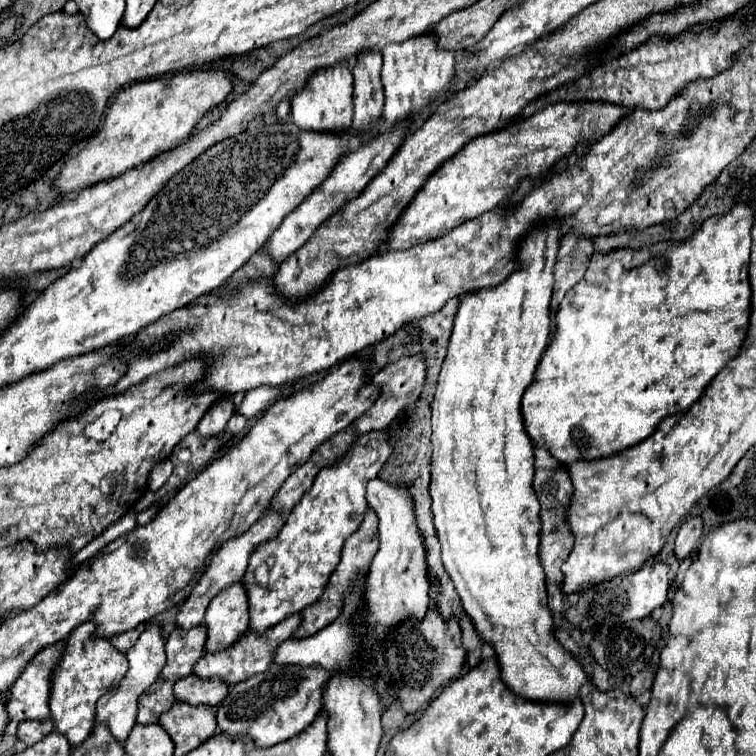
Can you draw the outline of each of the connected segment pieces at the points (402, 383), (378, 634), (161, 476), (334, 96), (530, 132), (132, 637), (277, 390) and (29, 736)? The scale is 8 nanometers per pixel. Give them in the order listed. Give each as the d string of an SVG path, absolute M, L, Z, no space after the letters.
M414 355L414 357L404 357L384 369L380 369L372 379L370 383L376 385L380 389L380 395L378 399L374 401L374 405L366 411L366 433L370 431L382 431L386 429L392 419L404 409L408 407L410 403L414 403L418 397L420 397L420 391L422 391L422 385L424 385L424 377L426 377L426 367L424 367L424 361L420 359L420 355Z
M372 479L368 483L368 505L376 511L380 525L380 547L370 563L368 579L366 579L366 617L362 619L372 627L376 641L380 641L388 627L408 619L408 615L416 615L422 619L430 607L430 581L428 581L428 567L426 567L426 547L416 525L416 511L414 511L414 497L410 493L408 483L386 483L382 479Z
M164 459L164 461L156 463L156 465L152 467L150 475L148 475L148 487L150 487L150 491L158 491L158 489L166 483L166 479L170 477L170 473L172 473L172 463L170 463L170 459Z
M340 63L330 69L320 69L306 85L304 91L292 97L292 121L304 131L346 133L352 125L354 101L352 101L352 73L348 65Z
M556 103L520 123L474 137L454 157L444 161L444 165L428 175L426 183L402 211L396 225L390 227L386 249L398 251L426 243L446 235L452 227L468 219L492 211L494 207L502 205L504 199L508 199L524 175L532 179L546 175L552 169L552 163L574 151L580 139L596 143L602 135L612 131L612 127L624 115L628 115L628 111L614 103Z
M134 629L134 631L118 633L118 635L114 635L110 641L112 641L112 645L114 645L118 651L126 653L126 651L128 651L136 641L138 641L138 637L140 637L140 631L138 631L138 629Z
M284 383L284 385L278 385L278 387L256 387L256 389L246 393L242 405L238 405L236 411L242 413L244 417L252 419L258 413L262 413L266 407L270 407L278 397L282 397L292 387L294 387L294 383Z
M44 719L44 721L24 721L24 723L18 725L18 739L30 747L30 745L38 743L40 739L44 739L52 729L54 729L54 725L52 725L50 719Z

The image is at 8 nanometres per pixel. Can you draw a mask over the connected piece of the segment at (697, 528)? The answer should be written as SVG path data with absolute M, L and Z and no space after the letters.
M690 517L686 523L682 523L682 527L678 529L676 543L674 543L674 553L680 561L686 559L694 551L694 547L698 545L702 537L702 529L704 529L702 517Z

